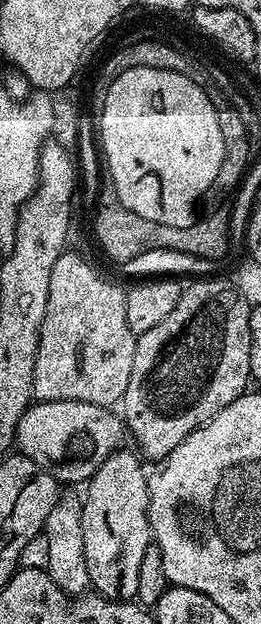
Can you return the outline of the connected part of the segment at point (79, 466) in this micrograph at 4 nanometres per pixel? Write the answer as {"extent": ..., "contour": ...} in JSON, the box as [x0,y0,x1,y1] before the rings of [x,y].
{"extent":[16,401,126,484],"contour":[[[39,401],[22,413],[22,419],[16,426],[16,447],[19,454],[25,455],[34,465],[49,471],[61,484],[80,483],[91,479],[92,475],[121,446],[126,439],[126,424],[112,407],[94,405],[90,401]]]}

